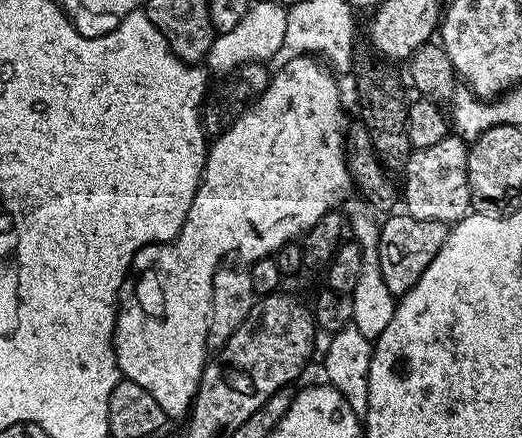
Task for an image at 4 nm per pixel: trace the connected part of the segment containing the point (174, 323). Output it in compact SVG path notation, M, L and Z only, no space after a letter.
M309 53L280 64L276 69L278 71L275 71L270 78L265 92L257 96L222 135L216 136L208 144L205 167L201 171L201 184L197 186L195 201L191 201L191 209L183 221L183 229L179 229L179 233L169 243L152 243L139 249L139 253L135 253L133 263L129 267L129 275L121 286L121 297L117 304L117 328L113 334L113 348L117 364L124 378L135 381L135 385L143 385L143 389L147 389L147 393L151 393L151 397L159 401L159 409L163 409L165 418L169 421L184 420L188 416L195 393L199 389L201 374L205 372L209 351L207 329L211 317L211 289L217 268L226 262L225 255L238 251L246 259L244 262L249 265L257 259L270 258L283 245L287 245L290 241L300 240L301 236L307 234L315 225L315 221L319 221L327 212L340 208L341 199L347 198L349 190L353 191L355 187L354 179L349 176L345 132L347 122L345 123L345 111L341 108L341 91L337 88L338 76L320 58Z

